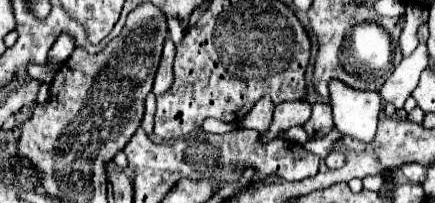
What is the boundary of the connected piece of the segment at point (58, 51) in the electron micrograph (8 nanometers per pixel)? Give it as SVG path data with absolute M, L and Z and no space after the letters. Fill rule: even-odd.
M62 34L62 36L56 40L56 44L52 46L52 50L50 50L50 62L66 62L74 48L76 48L76 46L74 46L74 40L72 40L70 36Z

